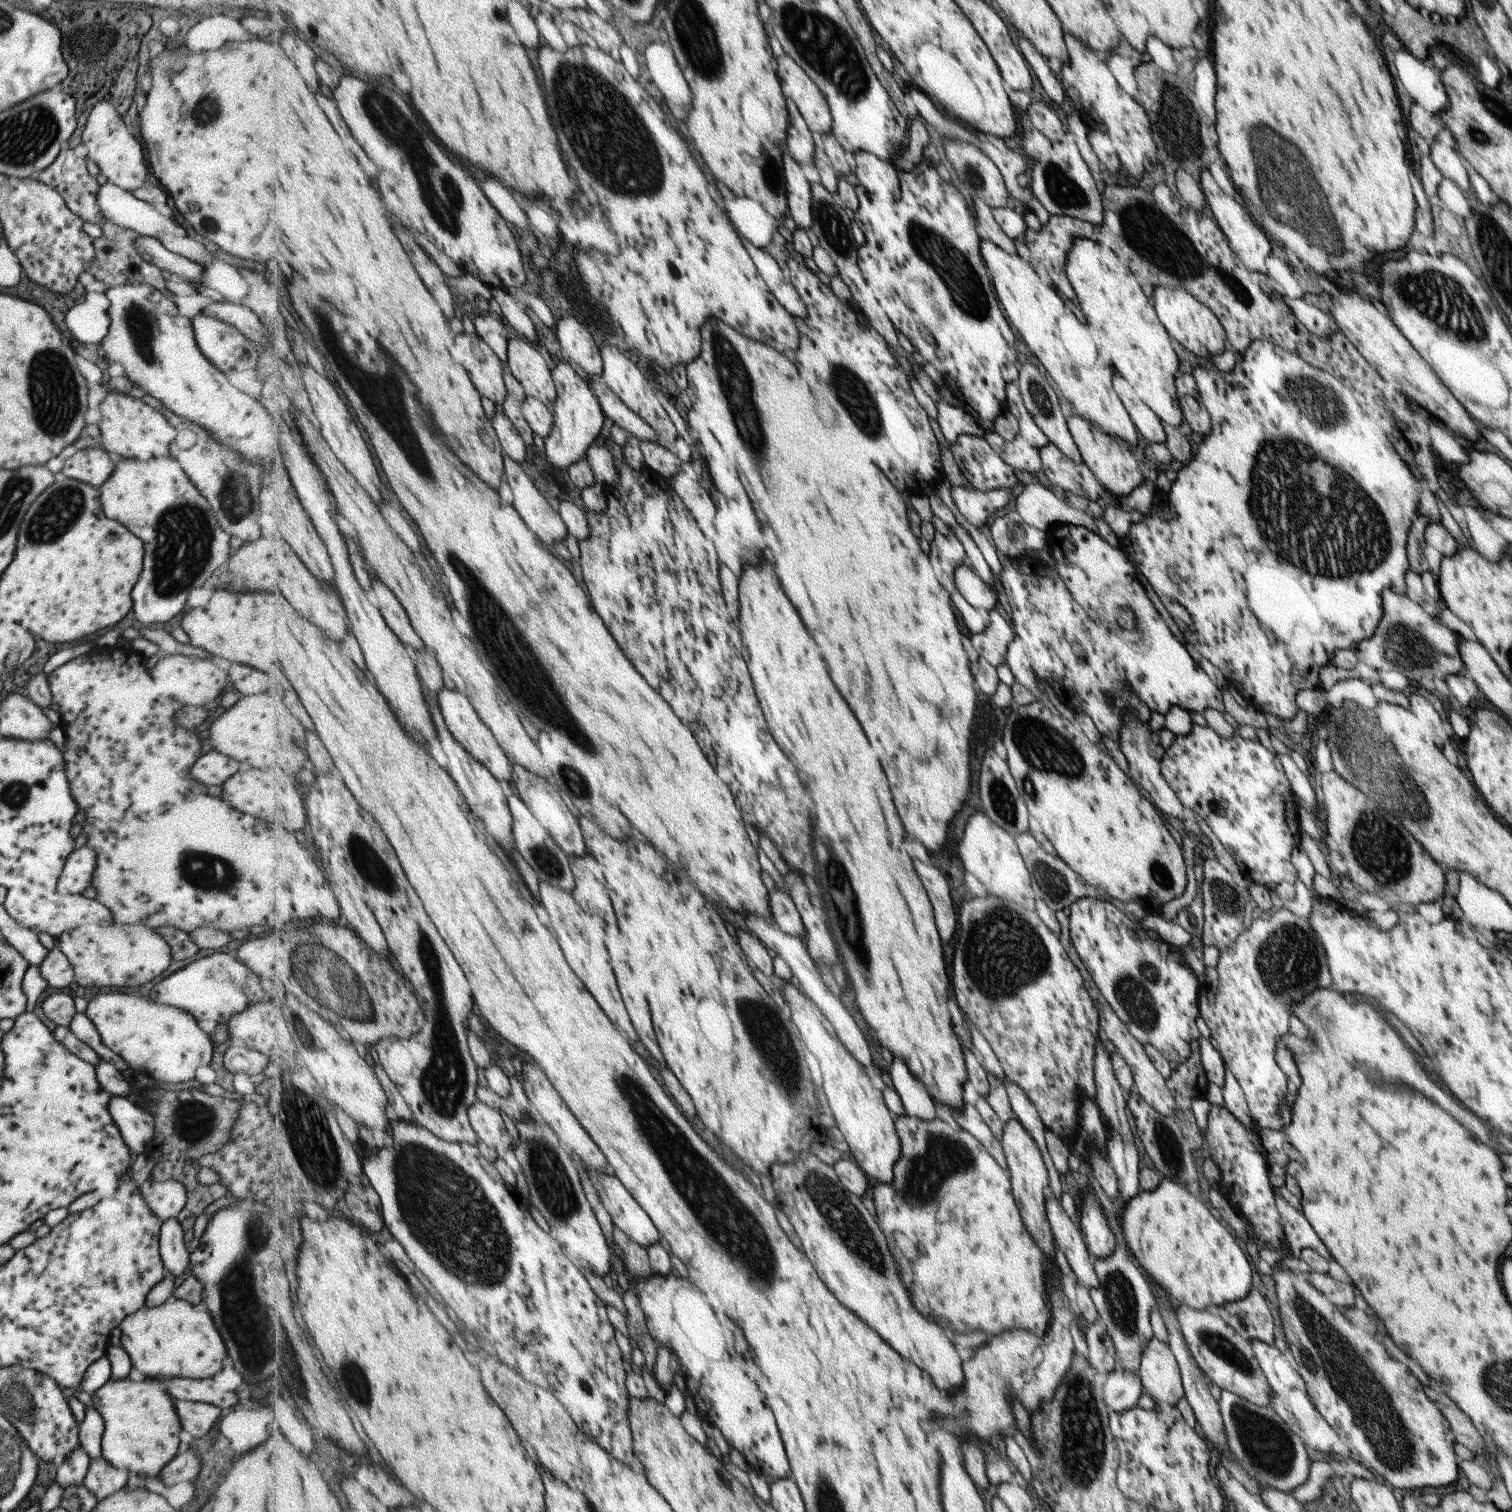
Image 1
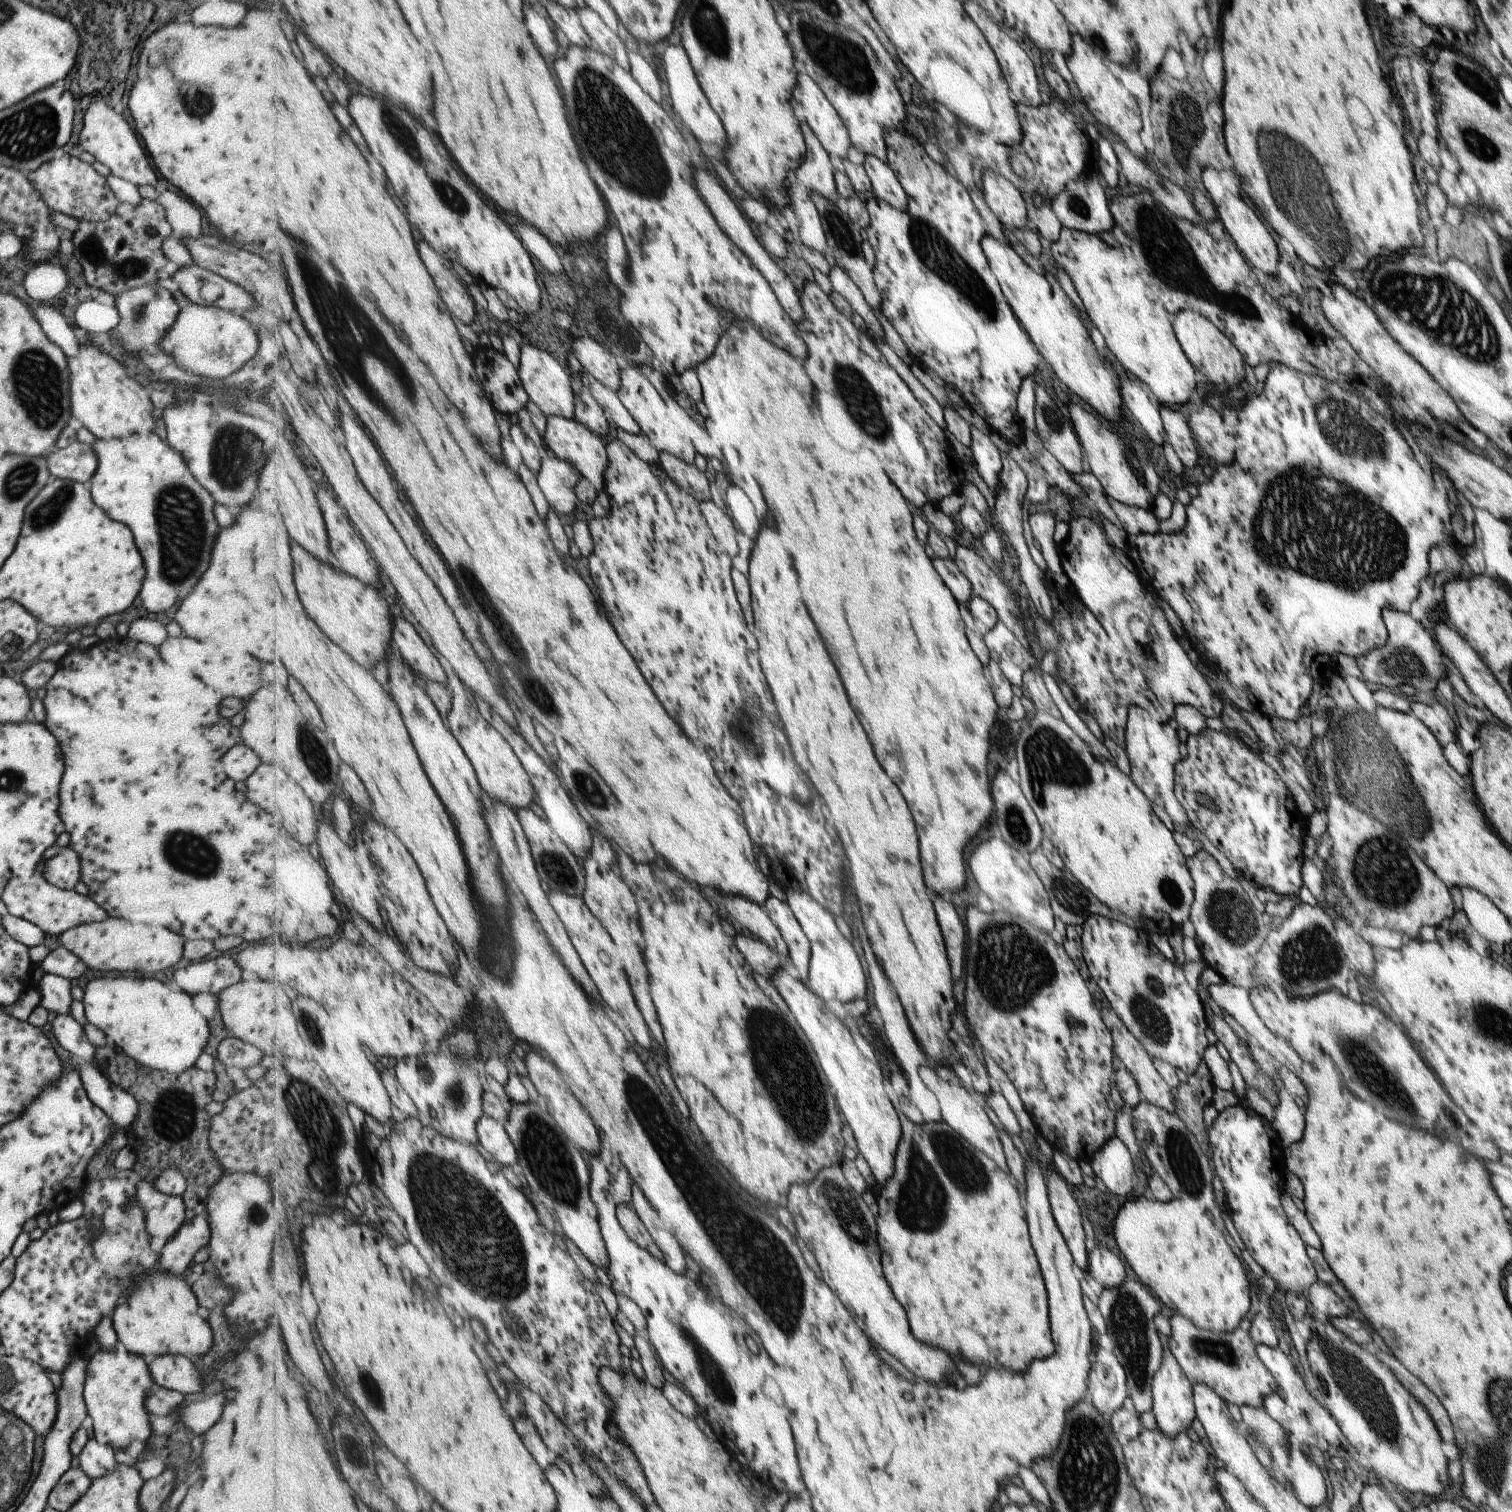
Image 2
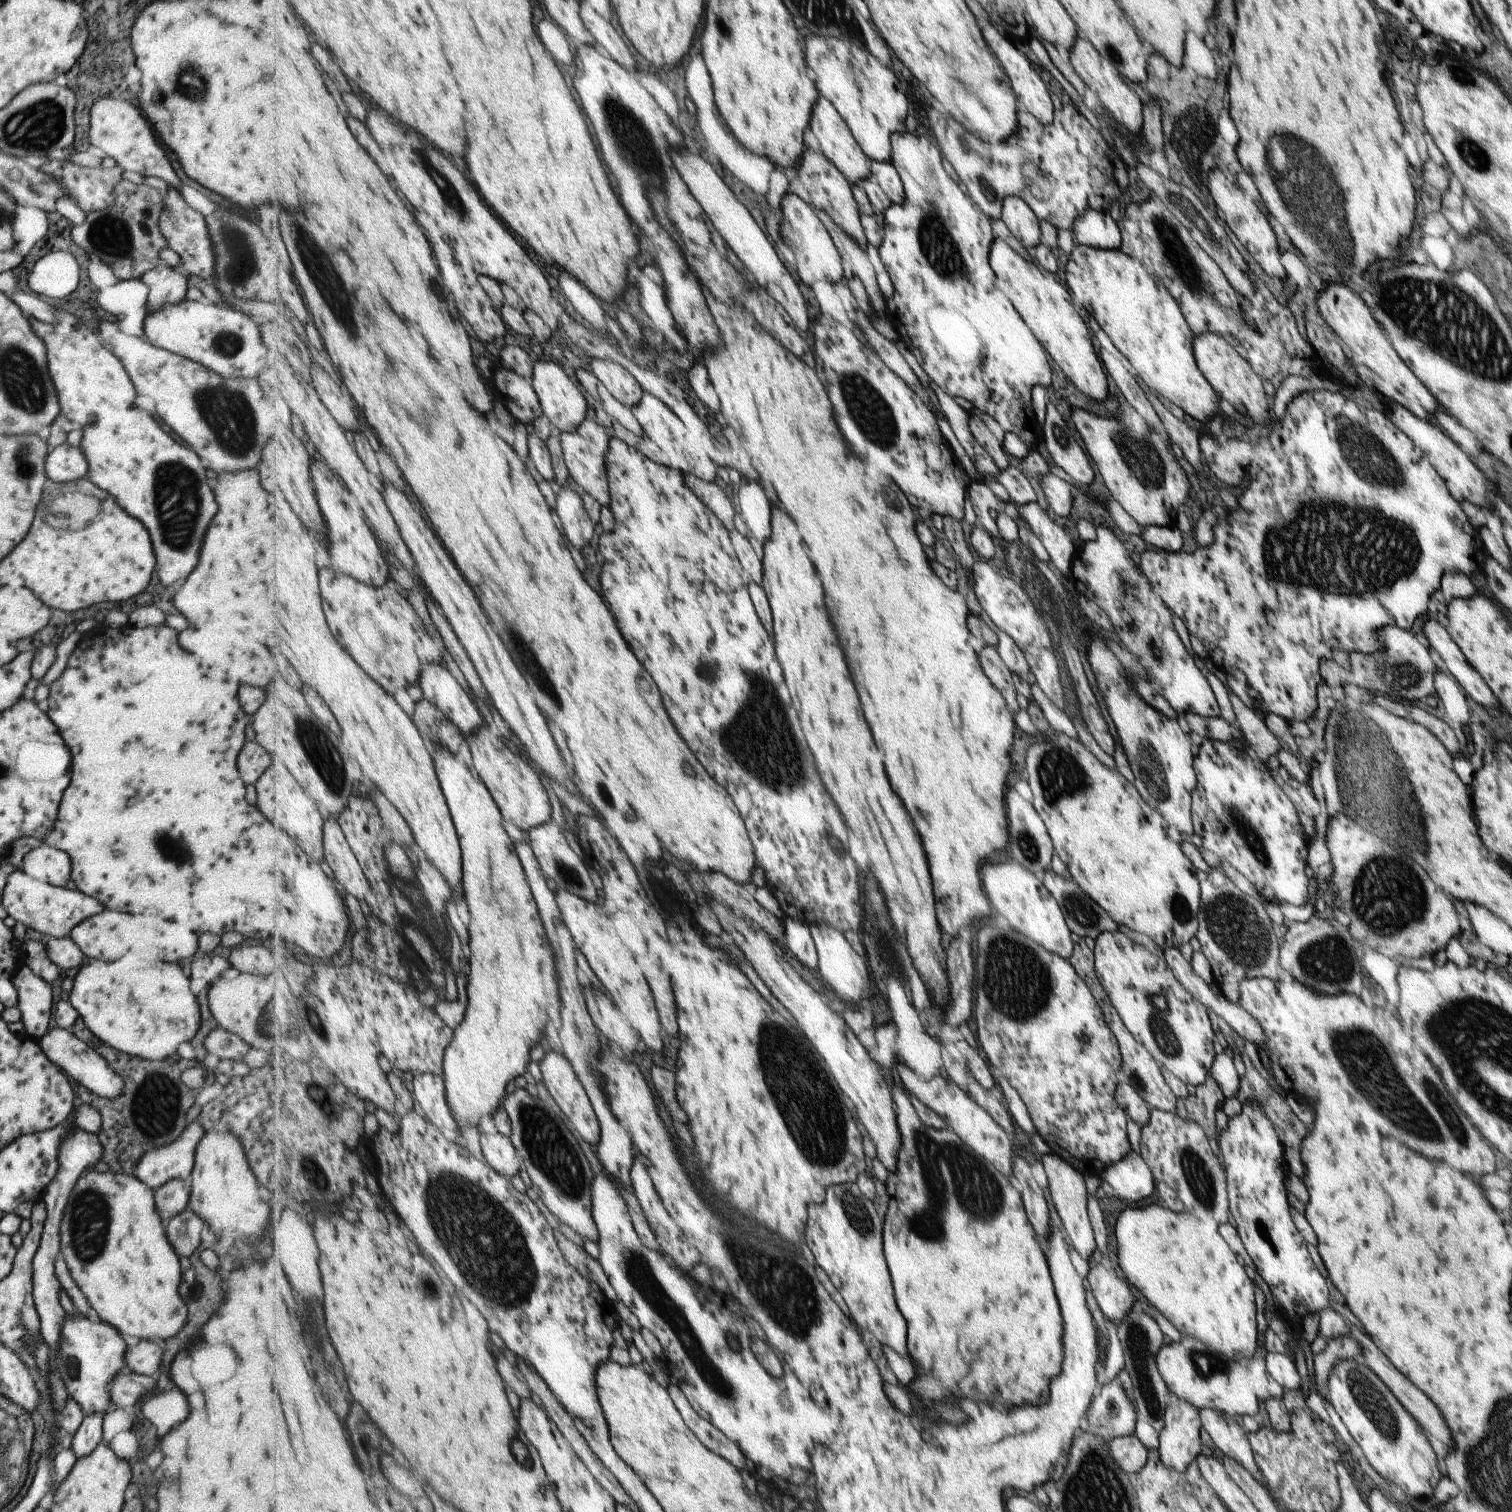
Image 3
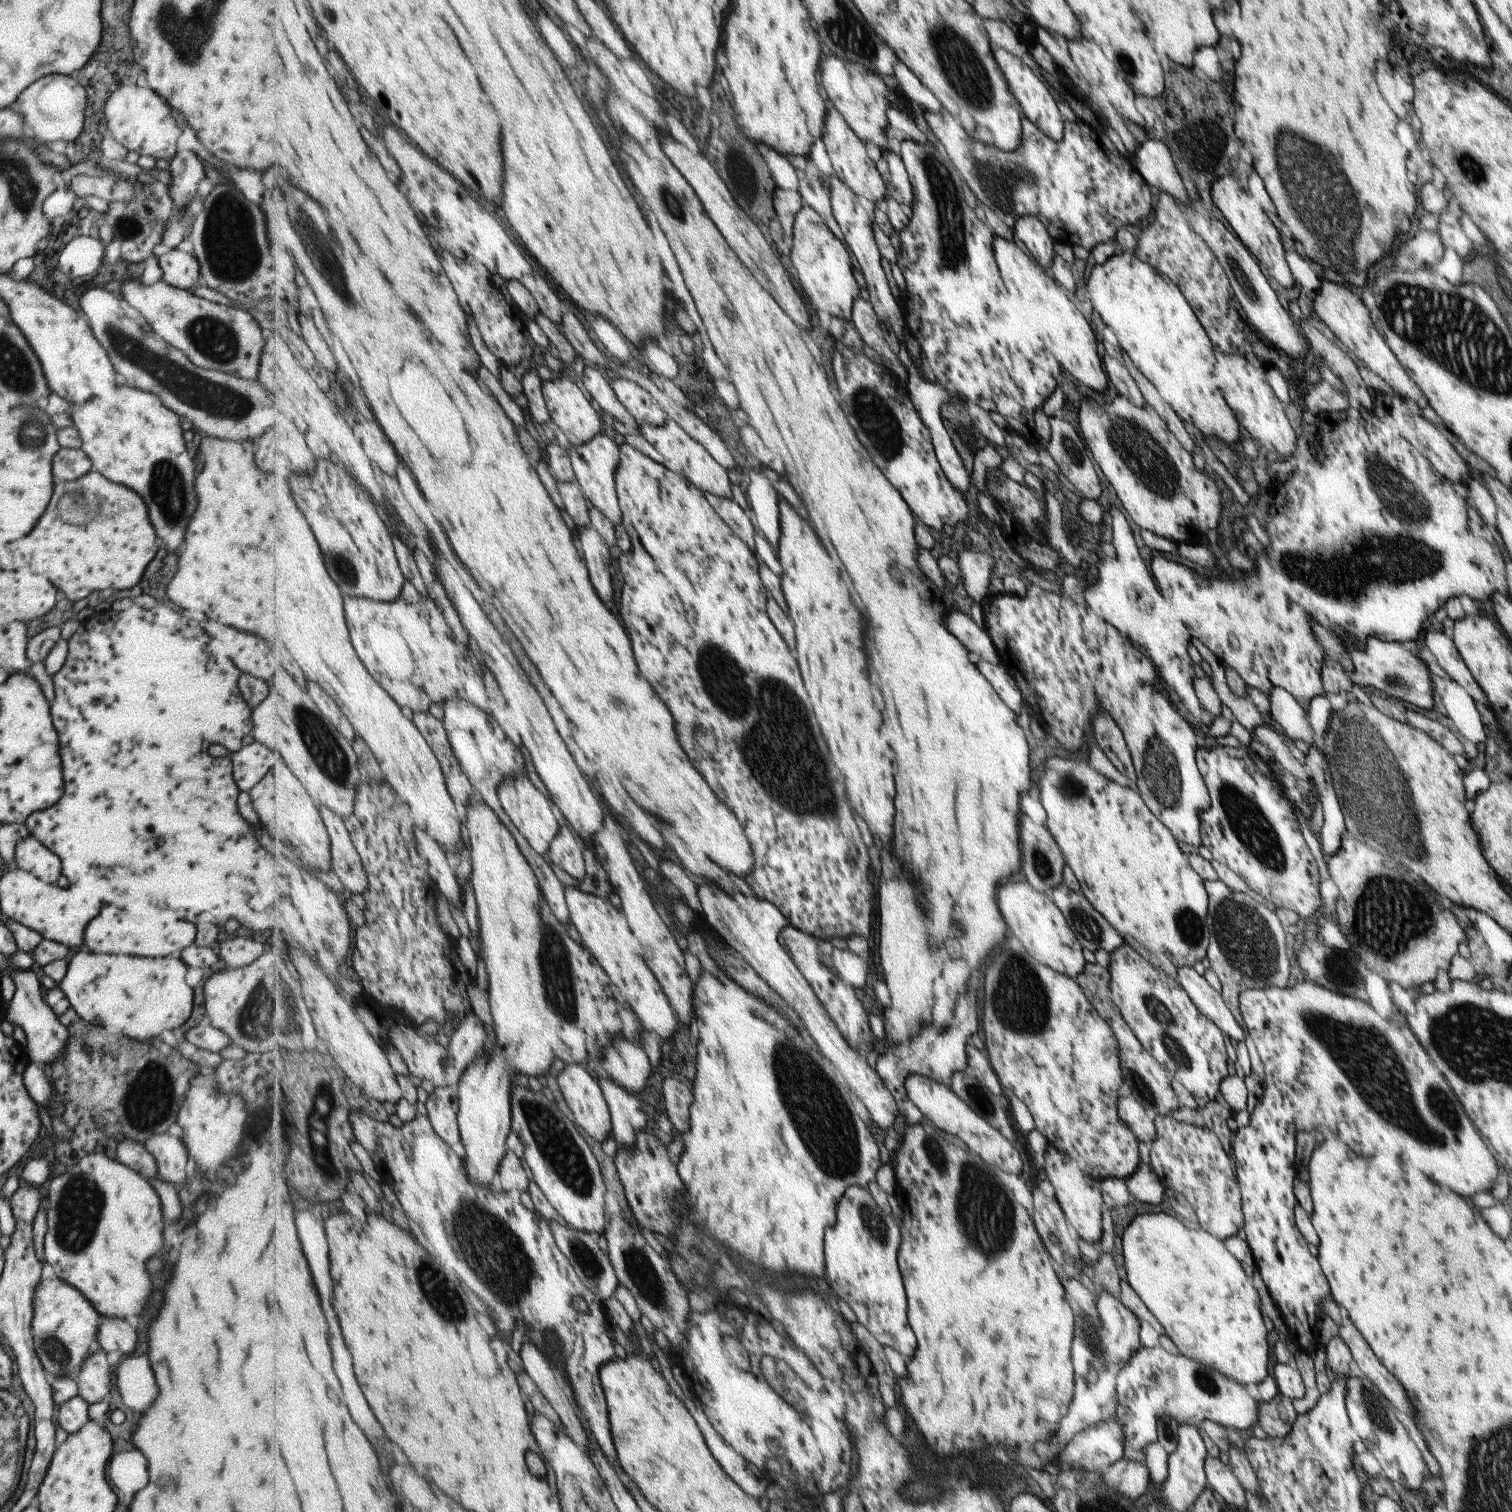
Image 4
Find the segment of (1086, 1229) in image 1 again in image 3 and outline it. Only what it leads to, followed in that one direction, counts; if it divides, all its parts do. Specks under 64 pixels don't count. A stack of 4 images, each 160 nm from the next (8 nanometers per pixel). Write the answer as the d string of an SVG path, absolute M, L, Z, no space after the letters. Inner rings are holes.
M1105 1264L1090 1267L1087 1280L1099 1310L1104 1319L1112 1323L1119 1323L1128 1311L1132 1309L1134 1300L1127 1288L1125 1280L1111 1274L1105 1269Z

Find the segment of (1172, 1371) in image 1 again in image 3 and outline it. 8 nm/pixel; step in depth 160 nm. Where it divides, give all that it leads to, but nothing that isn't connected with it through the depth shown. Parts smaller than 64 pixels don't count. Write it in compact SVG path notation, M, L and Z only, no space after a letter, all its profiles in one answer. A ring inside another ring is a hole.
M1170 1394L1170 1397L1171 1402L1163 1411L1164 1425L1158 1434L1159 1446L1156 1451L1168 1469L1183 1473L1190 1462L1201 1452L1204 1452L1202 1445L1199 1443L1201 1423L1196 1408L1191 1407L1175 1395Z

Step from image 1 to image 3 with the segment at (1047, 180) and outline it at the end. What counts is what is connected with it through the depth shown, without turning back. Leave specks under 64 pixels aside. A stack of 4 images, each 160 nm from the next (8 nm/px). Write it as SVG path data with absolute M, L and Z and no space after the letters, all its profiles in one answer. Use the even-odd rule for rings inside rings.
M1087 209L1073 221L1071 234L1075 243L1094 249L1117 249L1120 232L1109 213Z

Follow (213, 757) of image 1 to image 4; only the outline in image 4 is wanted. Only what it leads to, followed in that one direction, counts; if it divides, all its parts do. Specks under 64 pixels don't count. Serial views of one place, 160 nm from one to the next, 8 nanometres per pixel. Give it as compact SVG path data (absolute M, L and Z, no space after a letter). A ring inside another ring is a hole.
M246 740L242 747L231 756L233 778L239 791L248 791L273 765L282 765L281 754L275 756L272 751L257 741Z

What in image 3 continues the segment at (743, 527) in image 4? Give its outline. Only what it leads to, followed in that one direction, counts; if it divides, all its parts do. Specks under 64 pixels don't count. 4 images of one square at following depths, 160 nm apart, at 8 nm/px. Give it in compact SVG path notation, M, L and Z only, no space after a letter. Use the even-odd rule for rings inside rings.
M684 474L684 477L693 492L722 520L722 523L730 531L737 530L735 527L737 516L735 516L735 508L731 507L729 491L692 474Z

